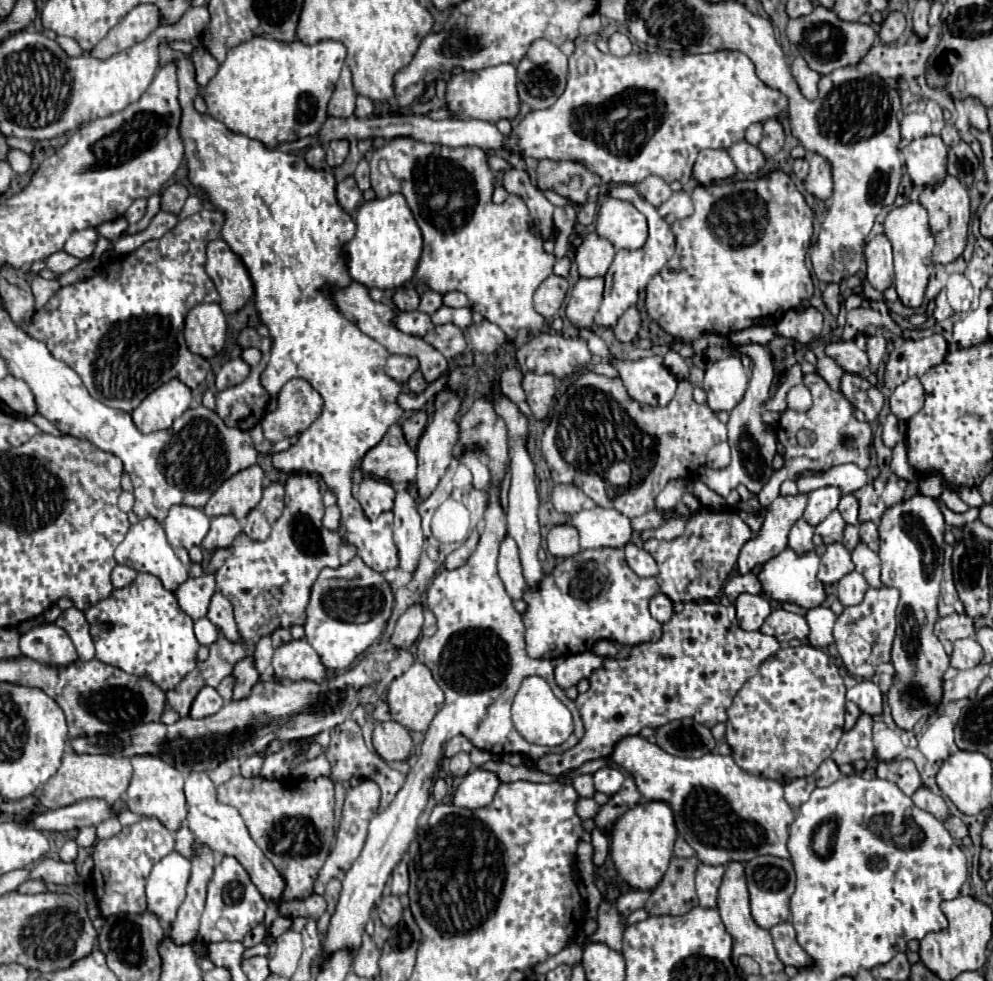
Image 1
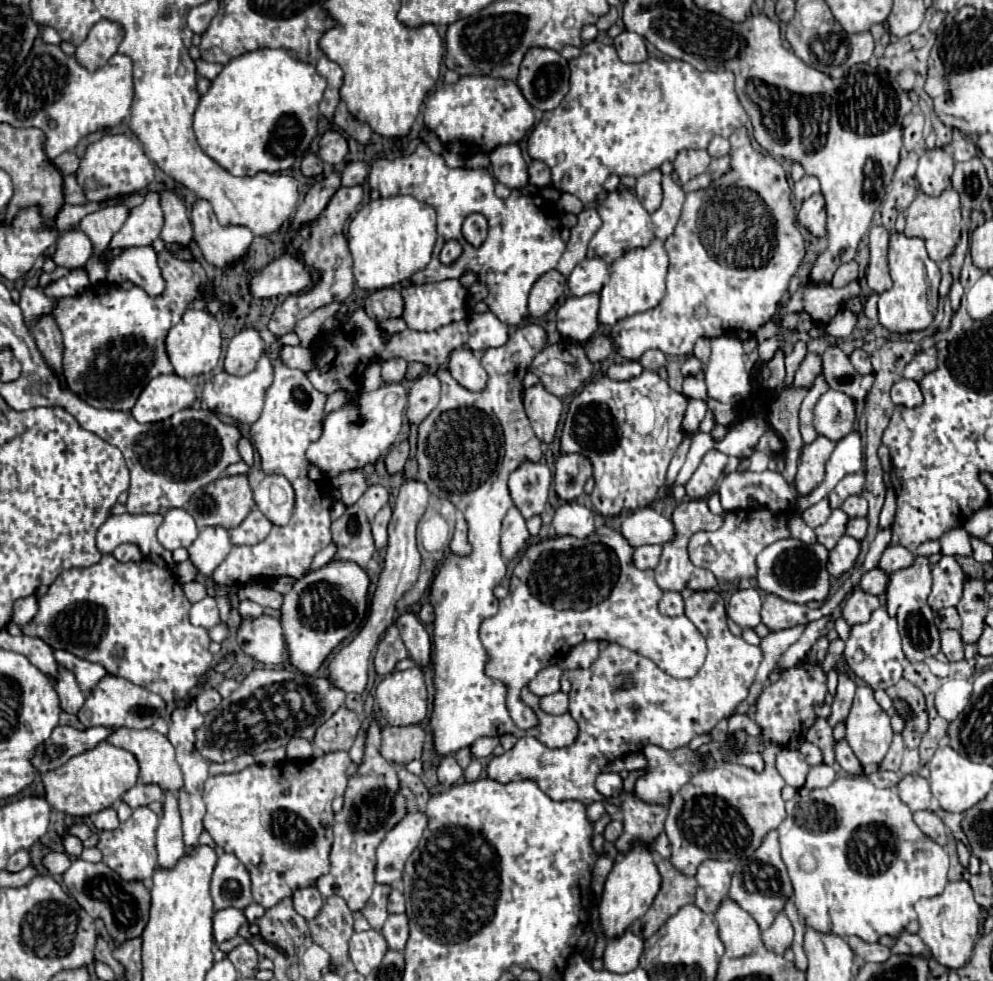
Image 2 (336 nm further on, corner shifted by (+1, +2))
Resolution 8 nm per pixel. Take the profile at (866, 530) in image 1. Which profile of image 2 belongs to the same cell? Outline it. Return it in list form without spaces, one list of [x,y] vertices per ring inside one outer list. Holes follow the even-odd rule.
[[[889,545],[883,555],[881,555],[881,561],[879,561],[879,567],[889,575],[897,569],[905,569],[913,563],[915,555],[911,551],[907,551],[905,547],[899,547],[899,545]]]

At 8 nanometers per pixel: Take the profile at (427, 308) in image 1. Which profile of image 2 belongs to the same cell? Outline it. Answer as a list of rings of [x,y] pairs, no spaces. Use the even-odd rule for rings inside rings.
[[[447,279],[439,283],[429,283],[429,285],[409,285],[409,287],[403,287],[401,293],[405,301],[403,319],[409,329],[435,331],[447,323],[467,317],[467,291],[461,287],[459,279]]]

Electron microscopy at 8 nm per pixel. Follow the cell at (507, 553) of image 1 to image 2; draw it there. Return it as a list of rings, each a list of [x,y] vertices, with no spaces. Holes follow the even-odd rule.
[[[511,507],[503,519],[503,533],[501,533],[501,555],[503,559],[511,561],[517,557],[517,553],[525,547],[525,541],[529,539],[529,531],[525,525],[525,519],[521,513]]]

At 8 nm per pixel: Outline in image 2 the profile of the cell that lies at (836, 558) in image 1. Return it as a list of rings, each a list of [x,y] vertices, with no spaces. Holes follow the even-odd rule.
[[[843,535],[835,545],[835,549],[829,551],[829,563],[827,563],[829,575],[839,577],[851,571],[857,561],[857,555],[859,555],[859,541],[851,539],[849,535]]]

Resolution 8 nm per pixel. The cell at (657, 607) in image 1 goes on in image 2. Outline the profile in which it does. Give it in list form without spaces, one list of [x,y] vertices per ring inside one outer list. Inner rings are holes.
[[[663,593],[661,601],[659,601],[659,611],[663,615],[669,615],[669,617],[683,615],[683,599],[681,599],[681,593]]]

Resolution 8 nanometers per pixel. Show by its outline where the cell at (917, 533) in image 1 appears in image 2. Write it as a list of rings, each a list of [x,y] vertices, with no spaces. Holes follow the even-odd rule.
[[[915,557],[915,563],[911,567],[899,569],[889,575],[889,585],[887,585],[887,611],[897,613],[899,621],[899,633],[903,637],[903,653],[909,661],[925,661],[927,657],[937,655],[939,651],[939,629],[933,623],[933,611],[927,603],[927,595],[931,593],[931,565],[927,557]]]

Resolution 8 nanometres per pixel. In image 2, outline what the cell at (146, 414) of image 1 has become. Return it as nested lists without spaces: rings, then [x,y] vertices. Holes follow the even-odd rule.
[[[175,373],[159,375],[141,391],[131,413],[139,423],[157,423],[191,407],[195,399],[193,385],[183,377]]]

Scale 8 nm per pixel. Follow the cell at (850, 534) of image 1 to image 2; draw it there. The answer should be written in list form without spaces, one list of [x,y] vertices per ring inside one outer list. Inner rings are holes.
[[[855,517],[855,519],[849,519],[847,523],[847,535],[861,541],[867,533],[867,519],[865,517]]]

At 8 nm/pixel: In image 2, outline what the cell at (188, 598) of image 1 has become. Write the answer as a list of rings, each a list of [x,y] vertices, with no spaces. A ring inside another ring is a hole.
[[[205,597],[197,603],[191,605],[191,611],[189,611],[189,617],[191,617],[191,623],[193,625],[201,625],[205,629],[211,629],[213,625],[217,625],[221,619],[219,619],[219,609],[217,609],[217,601],[213,597]]]

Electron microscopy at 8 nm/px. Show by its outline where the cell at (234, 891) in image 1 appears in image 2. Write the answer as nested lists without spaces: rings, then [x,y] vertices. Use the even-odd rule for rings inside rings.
[[[231,853],[219,855],[211,879],[211,897],[215,903],[215,911],[227,907],[235,907],[243,911],[253,903],[247,869],[235,855]]]

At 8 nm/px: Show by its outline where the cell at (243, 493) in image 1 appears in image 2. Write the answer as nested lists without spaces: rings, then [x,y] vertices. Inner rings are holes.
[[[231,475],[231,477],[221,477],[213,483],[209,483],[207,487],[199,489],[191,497],[191,501],[187,503],[185,509],[193,515],[199,529],[207,527],[207,525],[221,525],[225,529],[233,529],[251,513],[253,507],[255,507],[255,501],[253,501],[253,491],[249,487],[247,475]]]

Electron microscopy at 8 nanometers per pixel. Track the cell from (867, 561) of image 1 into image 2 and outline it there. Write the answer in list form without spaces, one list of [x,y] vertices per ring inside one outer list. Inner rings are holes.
[[[879,567],[867,571],[863,577],[861,577],[861,589],[865,593],[871,593],[871,595],[883,595],[885,593],[885,587],[887,587],[887,573],[881,571]]]

